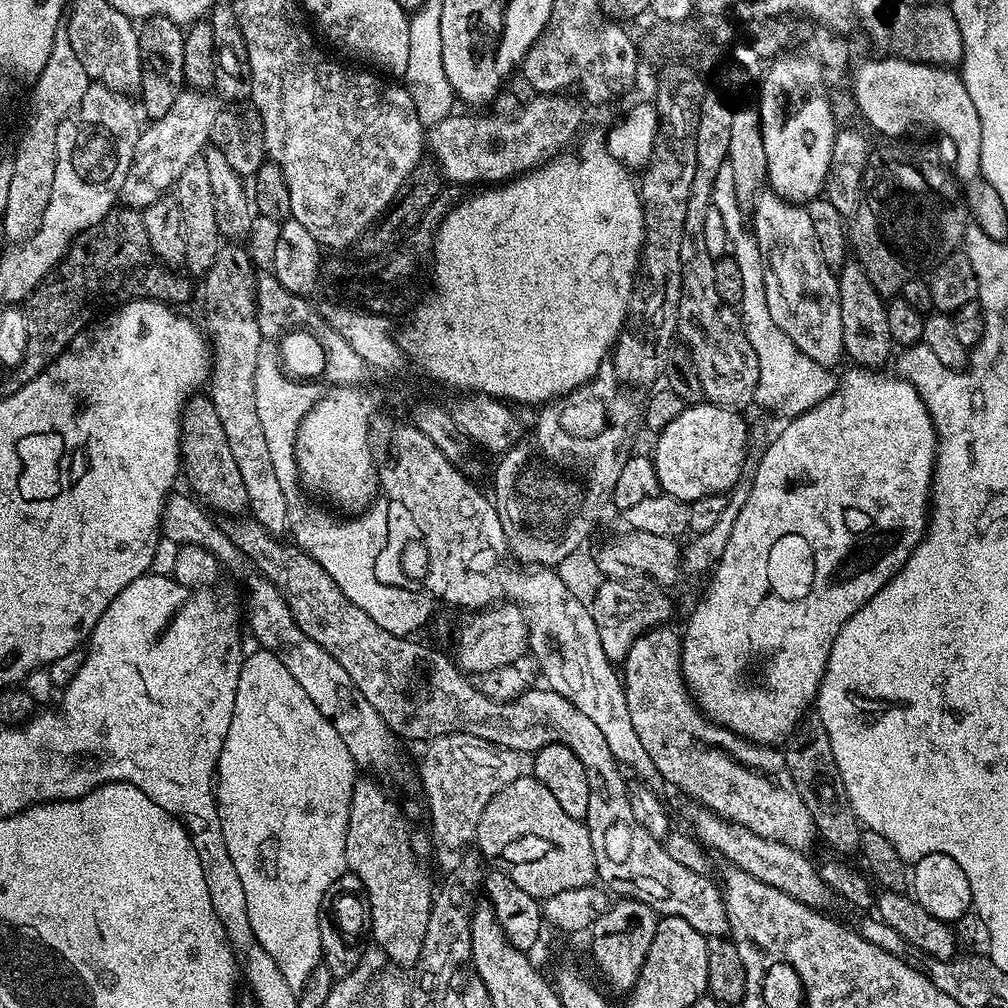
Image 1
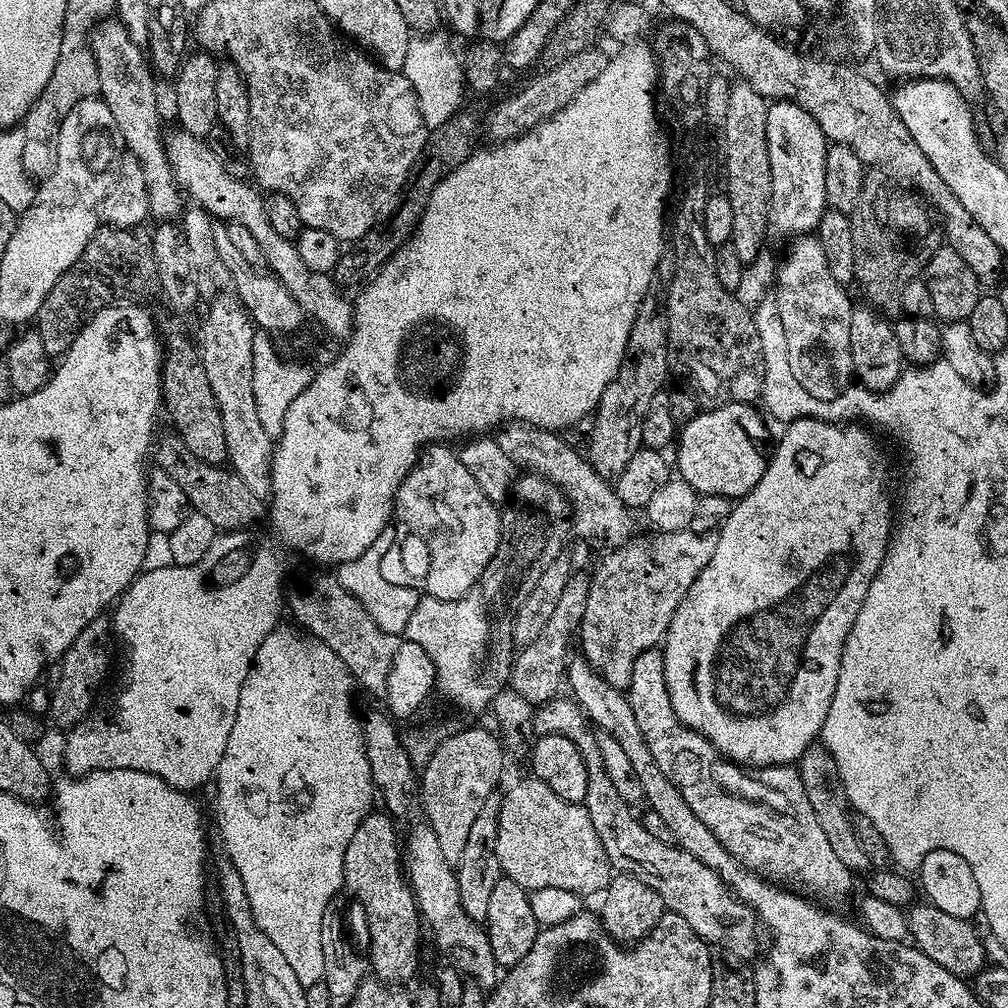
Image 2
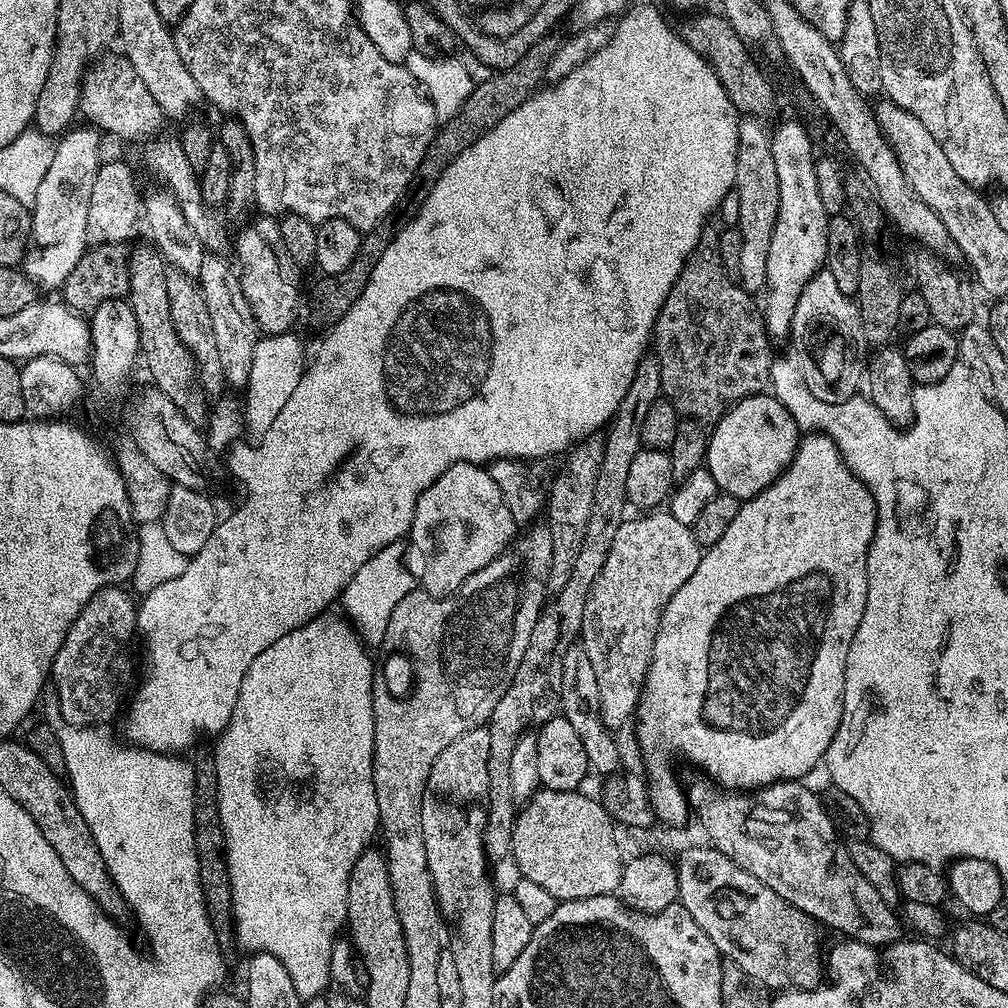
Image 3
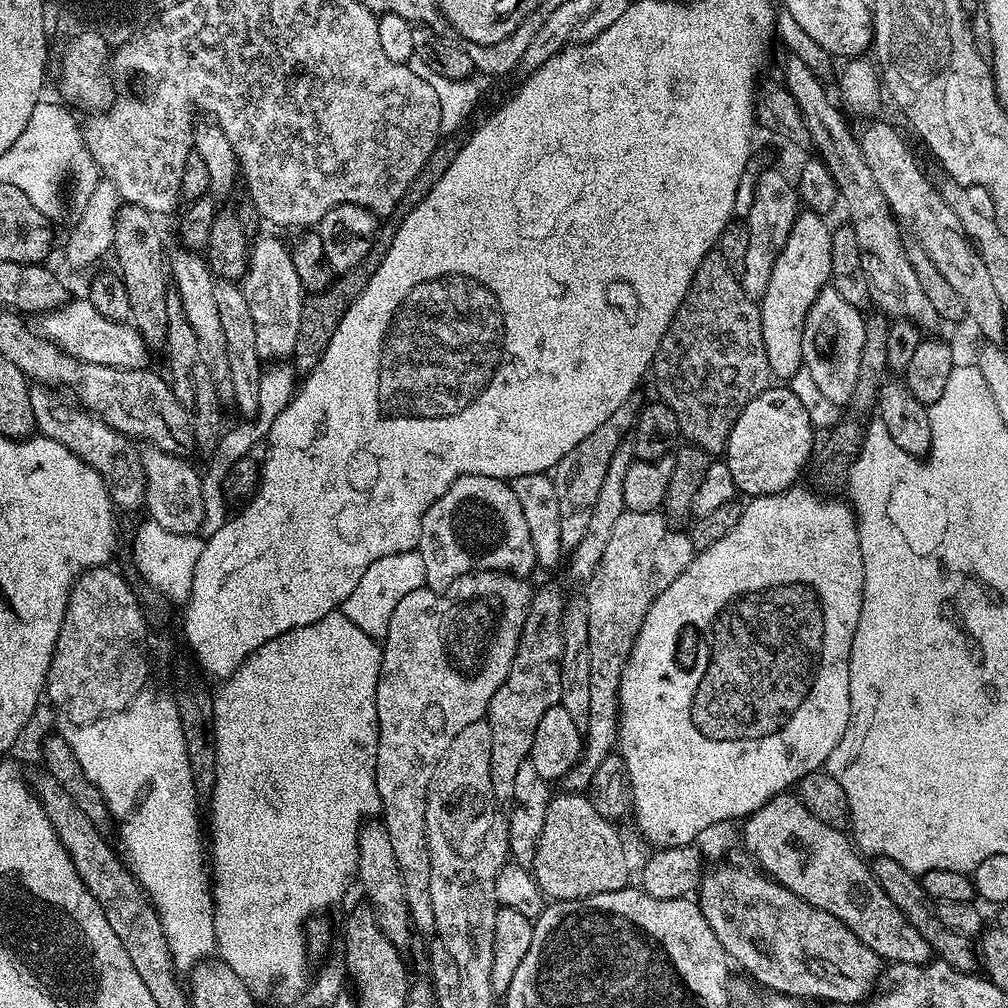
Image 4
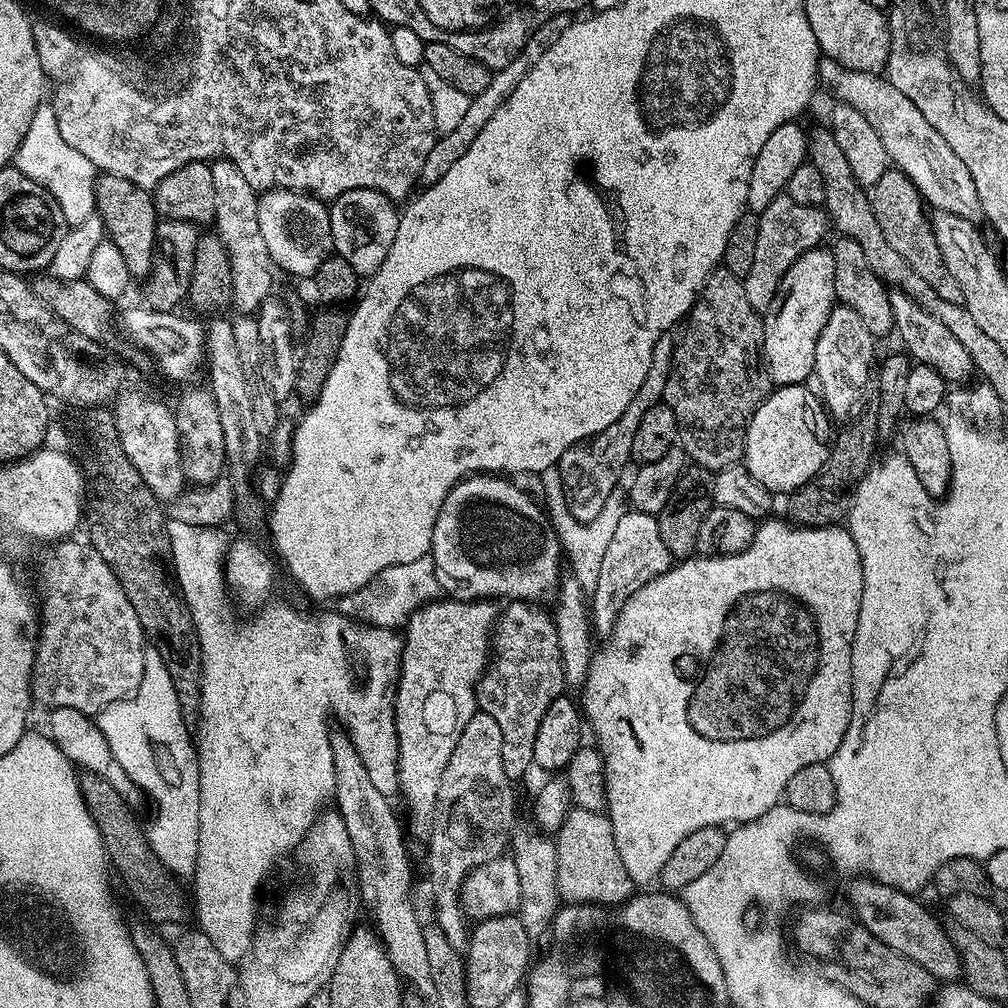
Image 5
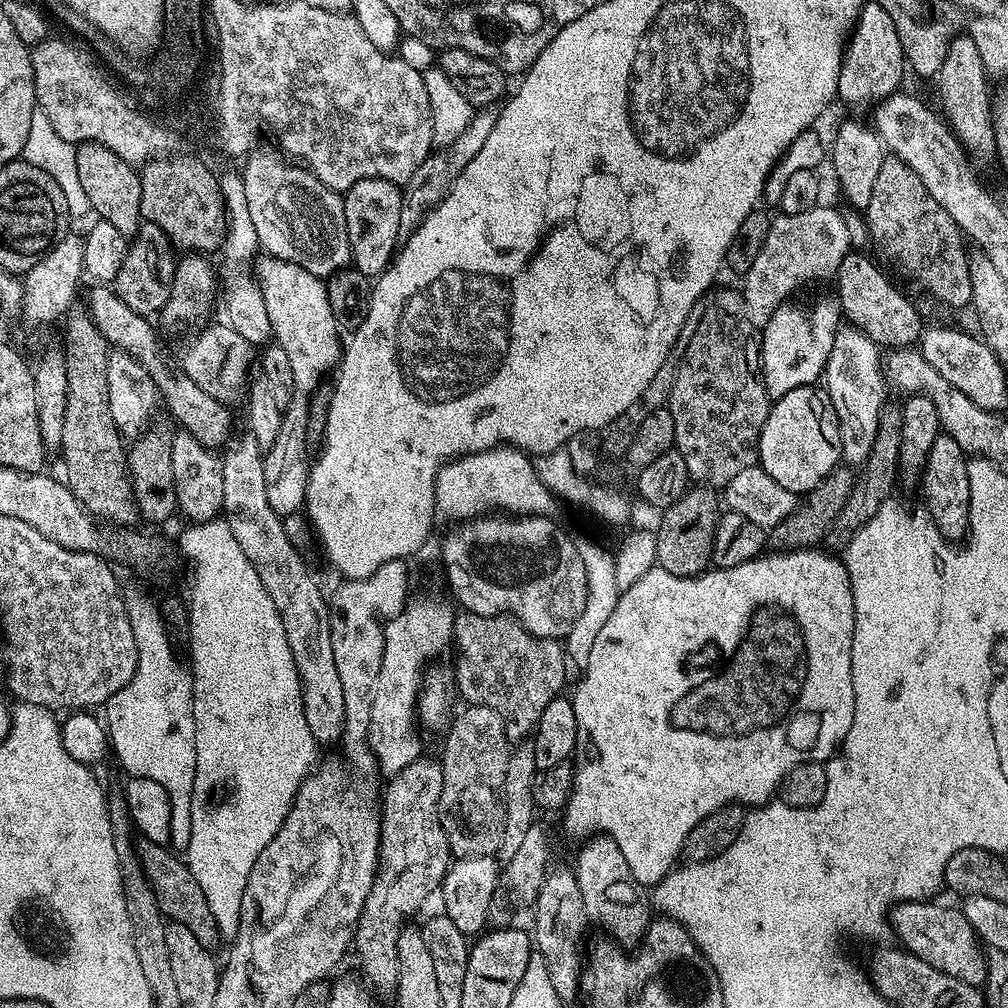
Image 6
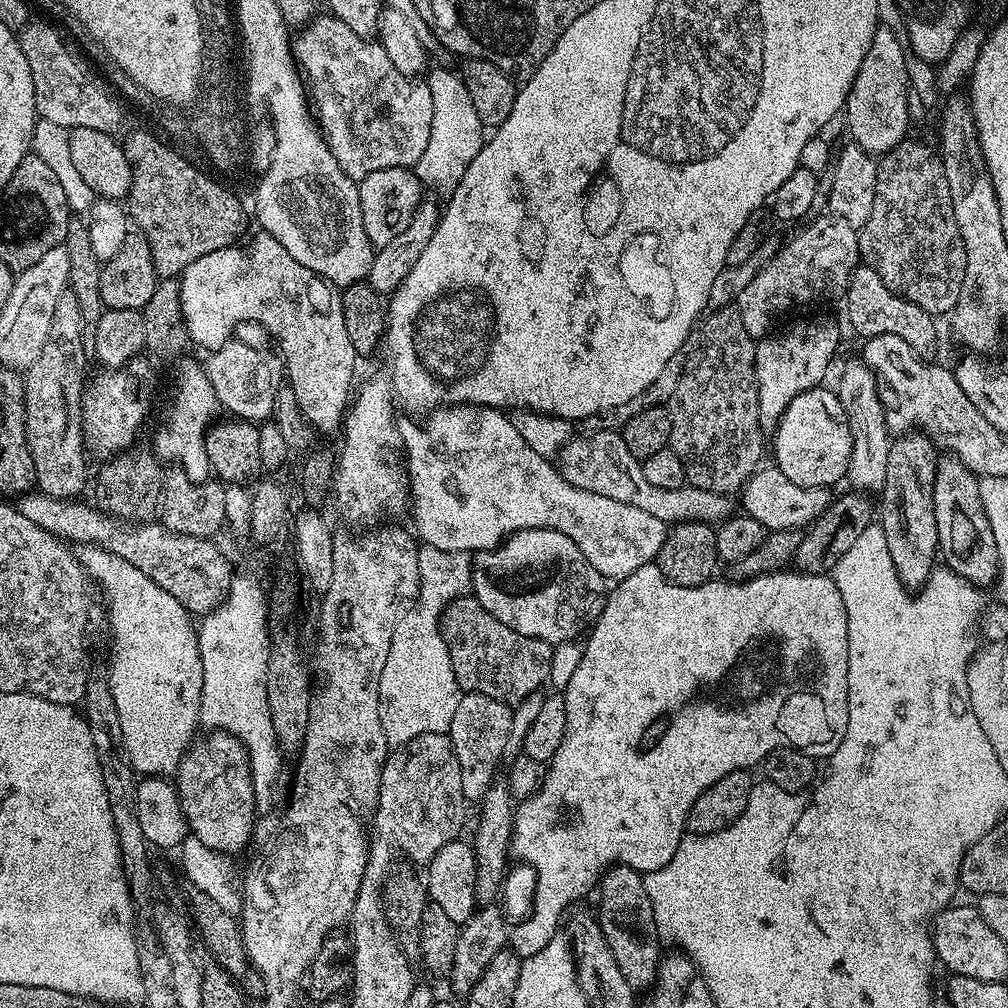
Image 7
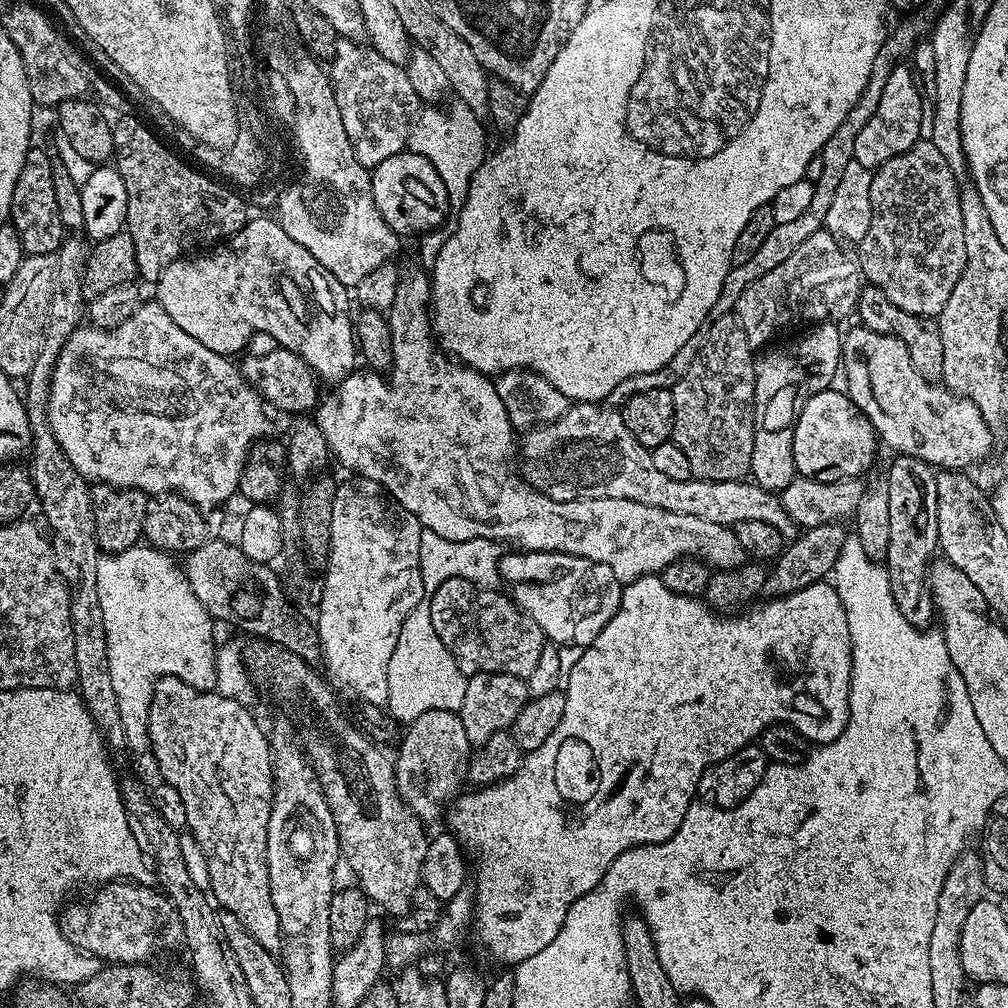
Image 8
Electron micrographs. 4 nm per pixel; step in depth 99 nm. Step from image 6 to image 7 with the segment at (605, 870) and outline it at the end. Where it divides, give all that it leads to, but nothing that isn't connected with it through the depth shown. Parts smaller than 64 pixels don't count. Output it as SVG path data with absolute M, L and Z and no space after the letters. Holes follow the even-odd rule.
M627 864L615 865L600 877L599 892L600 929L614 954L614 962L618 962L618 970L622 970L622 978L626 978L633 990L651 989L662 955L662 937L656 929L654 906L650 906L650 894L646 894L643 875Z

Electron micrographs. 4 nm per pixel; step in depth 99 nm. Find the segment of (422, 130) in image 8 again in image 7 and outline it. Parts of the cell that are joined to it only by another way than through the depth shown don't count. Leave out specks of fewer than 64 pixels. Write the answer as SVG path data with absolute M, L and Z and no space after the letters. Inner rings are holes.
M435 68L426 76L434 98L430 140L426 142L426 150L422 150L422 158L414 165L414 171L425 189L432 187L436 192L450 194L460 185L462 174L466 174L470 162L474 162L478 150L482 150L486 129L478 118L478 110L474 110L474 101L470 98L470 90L466 90L463 75L448 68Z

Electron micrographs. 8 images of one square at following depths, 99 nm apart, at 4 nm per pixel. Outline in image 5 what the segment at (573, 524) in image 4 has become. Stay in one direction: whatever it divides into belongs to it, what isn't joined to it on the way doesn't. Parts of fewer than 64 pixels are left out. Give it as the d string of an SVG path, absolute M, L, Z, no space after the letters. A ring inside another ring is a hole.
M671 335L664 336L654 346L654 358L650 362L650 370L646 373L646 382L638 386L638 394L634 394L630 406L626 411L606 430L570 446L566 454L562 454L558 469L560 471L562 486L565 488L566 502L569 504L569 513L578 522L588 524L601 513L610 492L621 483L620 475L624 467L632 460L632 447L634 446L634 434L642 423L642 417L650 406L661 403L666 390L666 378L670 374L672 365L672 349L674 340Z

